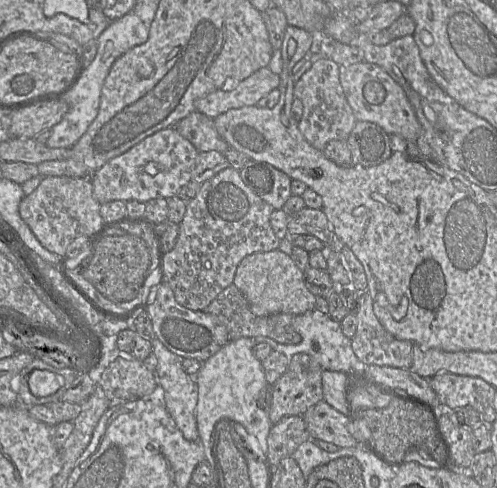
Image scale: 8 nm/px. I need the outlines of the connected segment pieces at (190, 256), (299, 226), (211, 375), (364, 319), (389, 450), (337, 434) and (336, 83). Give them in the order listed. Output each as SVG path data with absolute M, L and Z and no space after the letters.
M229 167L203 182L196 196L187 202L175 246L171 251L162 254L163 281L170 285L176 301L194 311L206 308L220 292L233 284L237 267L244 257L255 252L279 249L280 239L275 235L270 223L273 211L270 204L243 182L237 169Z
M304 207L298 212L288 214L288 235L304 234L317 237L325 246L336 243L336 234L323 209Z
M251 337L230 341L205 360L195 376L198 385L196 421L199 439L204 446L205 460L212 464L213 469L214 451L211 440L216 422L222 418L231 419L231 424L252 453L259 460L267 461L267 438L273 425L269 419L273 385L267 382L262 362L253 353L255 345L256 339Z
M360 292L357 330L352 338L352 349L360 362L410 369L413 346L411 341L397 339L384 328L374 313L370 293Z
M391 398L391 401L380 407L367 408L360 412L358 418L366 420L372 437L368 443L382 453L387 459L398 461L411 446L418 446L428 459L434 459L441 466L449 466L448 449L443 445L436 433L436 421L433 414L425 407L401 398Z
M322 400L311 407L304 415L310 436L335 444L340 448L355 447L357 440L350 434L350 418Z
M314 57L311 68L296 81L294 97L303 104L299 129L310 145L323 151L331 140L348 140L357 120L340 84L336 62L325 57Z

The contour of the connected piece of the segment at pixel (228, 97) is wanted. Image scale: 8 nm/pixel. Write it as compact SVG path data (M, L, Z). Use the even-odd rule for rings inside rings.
M263 67L239 83L224 85L200 98L195 110L214 119L231 109L257 105L269 92L279 89L279 85L280 75Z

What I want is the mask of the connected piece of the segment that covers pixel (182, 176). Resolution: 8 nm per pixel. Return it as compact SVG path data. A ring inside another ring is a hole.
M175 126L161 129L93 172L90 176L93 195L99 204L114 200L146 203L154 198L176 196L181 187L192 180L198 154L195 146Z

